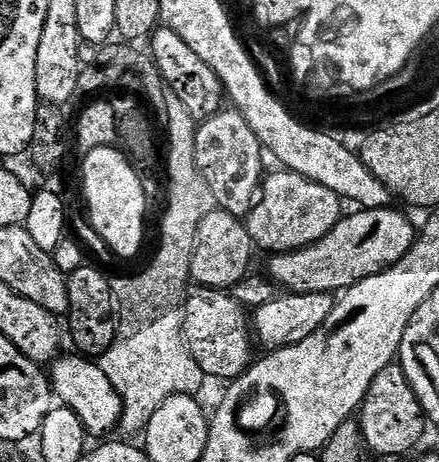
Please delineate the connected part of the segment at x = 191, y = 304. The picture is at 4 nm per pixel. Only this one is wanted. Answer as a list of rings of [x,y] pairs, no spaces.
[[[193,285],[184,296],[180,323],[182,341],[193,360],[200,366],[205,377],[230,382],[242,376],[250,367],[252,354],[252,332],[247,311],[233,297],[217,288]]]

